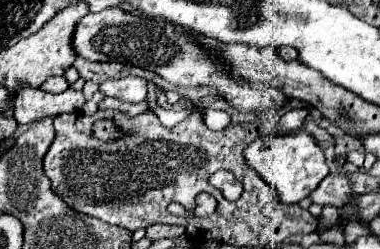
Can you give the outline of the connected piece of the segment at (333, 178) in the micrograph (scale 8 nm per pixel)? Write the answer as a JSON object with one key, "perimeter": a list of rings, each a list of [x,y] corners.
{"perimeter":[[[328,175],[320,181],[320,185],[312,191],[310,199],[318,205],[342,205],[346,201],[346,193],[348,193],[350,181],[346,179],[346,175]]]}

